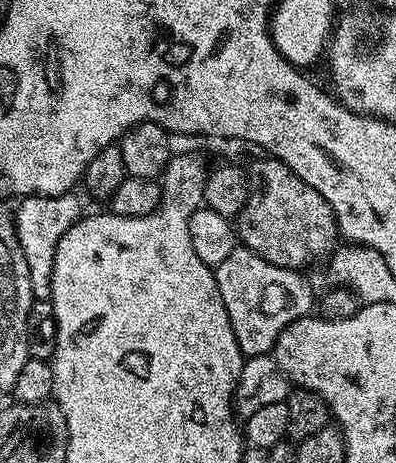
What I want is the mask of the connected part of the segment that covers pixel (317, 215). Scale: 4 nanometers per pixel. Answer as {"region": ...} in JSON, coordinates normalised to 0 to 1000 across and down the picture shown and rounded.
{"region":[[[662,335],[654,341],[654,348],[626,356],[631,419],[596,471],[604,523],[646,551],[657,551],[659,559],[694,570],[697,577],[763,585],[773,581],[770,572],[783,572],[790,564],[808,562],[811,555],[813,562],[831,557],[856,527],[859,505],[848,464],[838,456],[828,430],[818,430],[818,421],[808,421],[808,413],[798,413],[798,404],[778,404],[778,395],[768,395],[768,387],[758,387],[758,378],[740,374],[730,361],[699,348],[694,339]]]}

